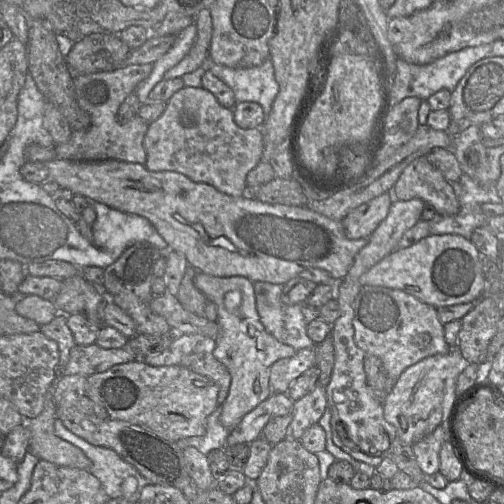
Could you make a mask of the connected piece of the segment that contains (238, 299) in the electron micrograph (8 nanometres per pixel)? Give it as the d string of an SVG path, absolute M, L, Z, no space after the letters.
M197 271L194 277L194 284L217 308L216 322L219 326L219 334L213 354L227 368L231 376L230 389L222 406L220 422L225 428L233 430L247 413L272 394L270 389L271 366L280 359L292 357L296 350L279 342L265 330L256 309L254 285L248 278L243 276L219 277Z

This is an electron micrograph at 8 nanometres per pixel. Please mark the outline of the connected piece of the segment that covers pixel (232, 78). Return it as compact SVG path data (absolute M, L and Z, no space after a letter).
M207 56L201 66L205 71L210 70L233 90L236 102L259 103L266 119L279 92L279 85L270 58L259 66L230 68L215 63Z

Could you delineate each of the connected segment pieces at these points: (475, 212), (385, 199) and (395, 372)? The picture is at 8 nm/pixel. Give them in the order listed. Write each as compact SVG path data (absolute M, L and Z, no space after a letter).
M467 174L451 183L460 203L460 210L453 216L436 215L430 220L430 235L457 234L470 240L473 231L488 226L482 204L490 202L487 191Z
M391 190L352 210L342 220L346 237L349 239L369 238L386 218L395 200Z
M361 286L353 311L356 345L366 355L378 357L391 379L397 379L406 368L426 357L447 354L452 349L445 341L444 325L438 319L437 308L402 290Z

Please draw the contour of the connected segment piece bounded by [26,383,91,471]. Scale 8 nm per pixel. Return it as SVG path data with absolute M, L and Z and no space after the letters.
M55 383L48 389L43 411L34 419L26 420L31 437L29 451L39 460L58 466L89 471L91 461L78 447L59 438L54 431L57 406L54 402Z

